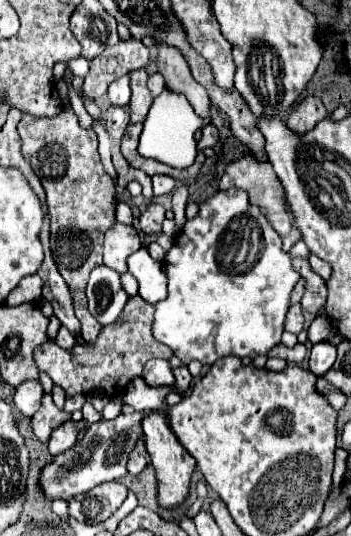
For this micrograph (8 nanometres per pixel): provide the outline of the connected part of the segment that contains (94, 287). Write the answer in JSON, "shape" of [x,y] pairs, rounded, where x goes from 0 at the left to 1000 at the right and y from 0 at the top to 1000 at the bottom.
{"shape":[[[305,496],[265,500],[248,526],[248,567],[254,582],[288,608],[328,604],[362,567],[362,549],[345,537],[339,511],[316,507]]]}

